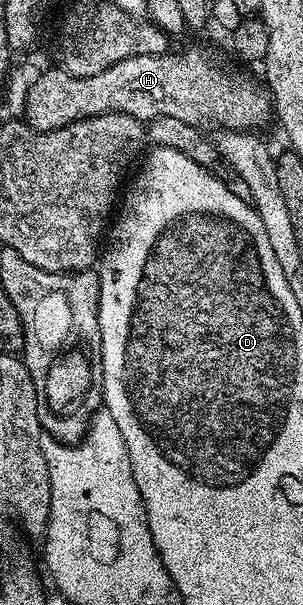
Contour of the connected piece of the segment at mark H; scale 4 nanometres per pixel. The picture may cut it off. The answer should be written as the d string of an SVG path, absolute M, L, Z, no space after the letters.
M189 48L186 52L166 51L156 56L136 56L123 62L115 62L115 66L107 66L107 70L99 70L94 76L73 76L63 67L50 67L50 72L41 72L37 81L31 86L25 103L24 123L29 124L37 132L59 130L76 120L86 120L88 116L98 116L108 112L125 112L136 120L148 122L166 116L167 118L183 118L183 122L206 126L218 124L218 129L234 132L253 132L261 130L274 115L275 109L270 93L260 83L253 80L240 80L232 76L225 68L217 65L217 60L209 52L201 48Z

